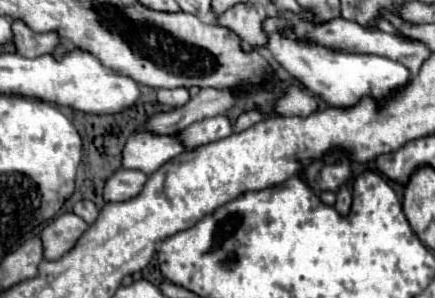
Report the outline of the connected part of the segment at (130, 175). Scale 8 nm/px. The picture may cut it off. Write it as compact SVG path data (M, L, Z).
M118 170L104 186L104 200L106 202L124 202L130 198L136 198L148 176L138 170Z

